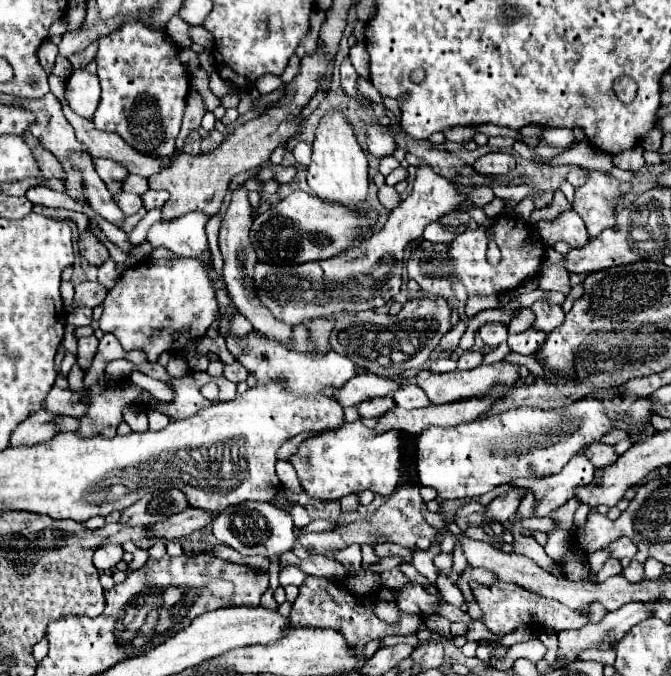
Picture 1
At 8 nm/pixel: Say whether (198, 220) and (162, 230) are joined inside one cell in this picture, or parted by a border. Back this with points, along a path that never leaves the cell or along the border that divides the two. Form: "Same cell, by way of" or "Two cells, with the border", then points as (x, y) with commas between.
Same cell, by way of (195, 223)

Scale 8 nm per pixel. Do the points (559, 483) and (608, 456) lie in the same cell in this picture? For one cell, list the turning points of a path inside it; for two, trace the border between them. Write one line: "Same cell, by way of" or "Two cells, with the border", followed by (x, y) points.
Two cells, with the border (583, 452), (587, 456), (587, 459), (591, 461), (591, 463), (593, 463), (593, 465), (596, 468)

